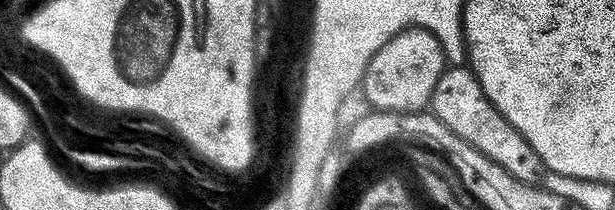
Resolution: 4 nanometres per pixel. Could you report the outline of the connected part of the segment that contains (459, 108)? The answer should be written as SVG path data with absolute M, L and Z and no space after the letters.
M468 66L449 67L438 78L438 86L434 86L434 94L430 111L446 124L458 136L476 147L478 151L502 166L514 179L522 183L536 184L545 175L546 169L540 156L526 142L526 138L512 123L490 102L478 82L475 72Z

